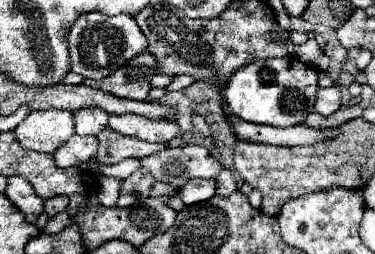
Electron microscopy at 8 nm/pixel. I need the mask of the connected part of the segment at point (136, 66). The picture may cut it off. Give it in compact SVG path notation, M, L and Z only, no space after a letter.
M140 52L118 68L114 74L110 74L106 80L84 80L86 86L110 92L120 98L130 98L130 100L150 100L150 80L156 74L156 60L150 56L150 52Z

